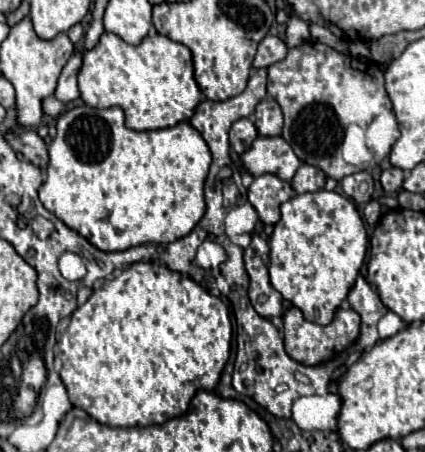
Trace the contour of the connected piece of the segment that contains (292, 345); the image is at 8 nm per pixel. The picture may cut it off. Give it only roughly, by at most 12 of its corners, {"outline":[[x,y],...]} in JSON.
{"outline":[[339,308],[329,326],[283,314],[287,354],[317,366],[355,344],[359,314]]}

